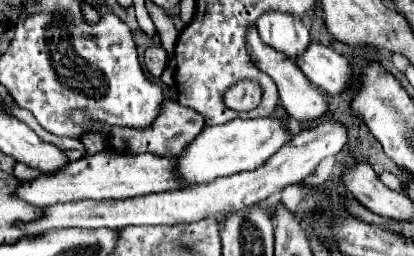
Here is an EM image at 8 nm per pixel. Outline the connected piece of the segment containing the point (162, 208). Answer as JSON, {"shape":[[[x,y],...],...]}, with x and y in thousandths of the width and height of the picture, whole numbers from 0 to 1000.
{"shape":[[[778,469],[758,492],[734,492],[725,516],[705,523],[700,563],[686,563],[652,625],[643,625],[643,641],[633,641],[633,656],[618,656],[614,672],[575,672],[565,688],[536,695],[536,703],[517,703],[507,719],[478,719],[464,734],[440,734],[440,742],[411,742],[411,750],[372,750],[372,758],[353,758],[353,766],[329,766],[329,773],[304,773],[304,781],[184,781],[184,789],[155,789],[155,797],[130,797],[130,805],[111,805],[101,844],[77,859],[77,867],[43,867],[39,891],[48,891],[63,914],[101,914],[106,898],[121,891],[304,891],[314,875],[435,875],[435,867],[478,867],[498,844],[546,844],[560,828],[580,828],[609,797],[623,797],[671,750],[681,750],[691,727],[700,719],[725,719],[729,703],[739,703],[758,656],[802,602],[816,602],[831,563],[841,547],[841,500],[821,477],[821,469]]]}

